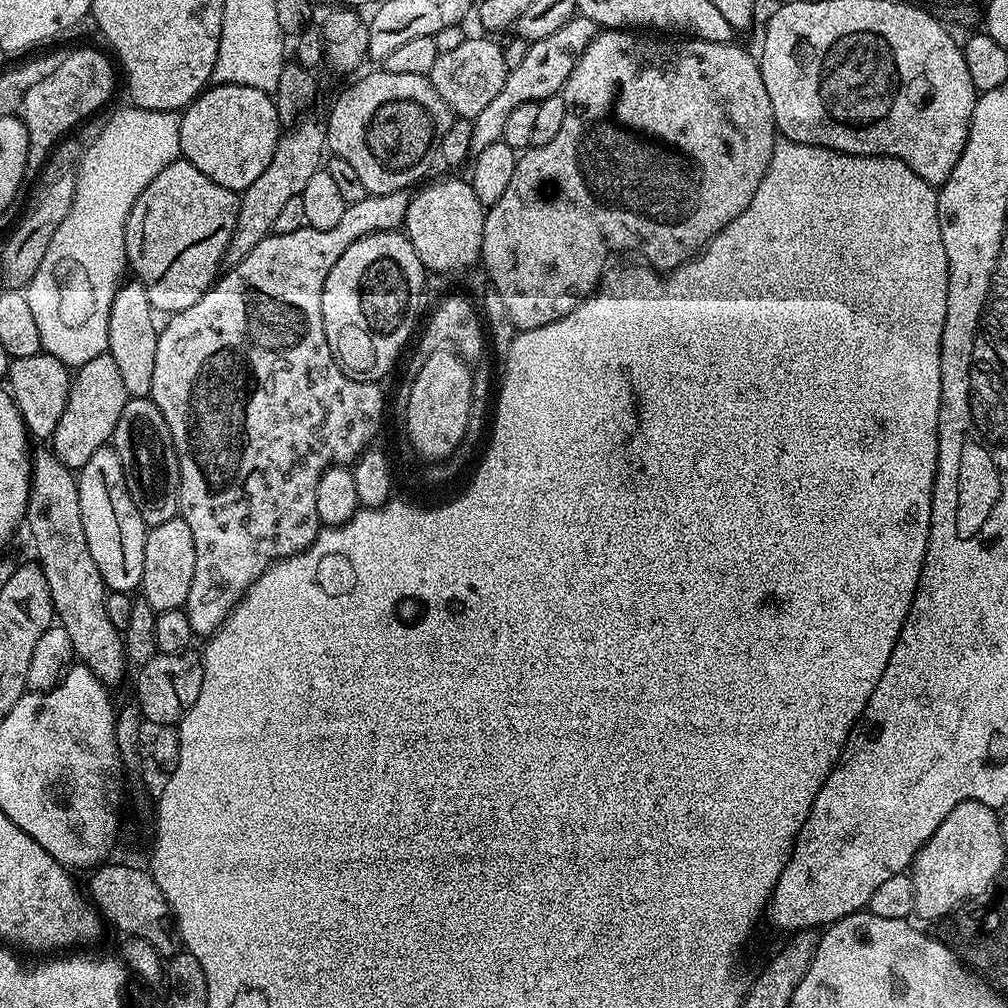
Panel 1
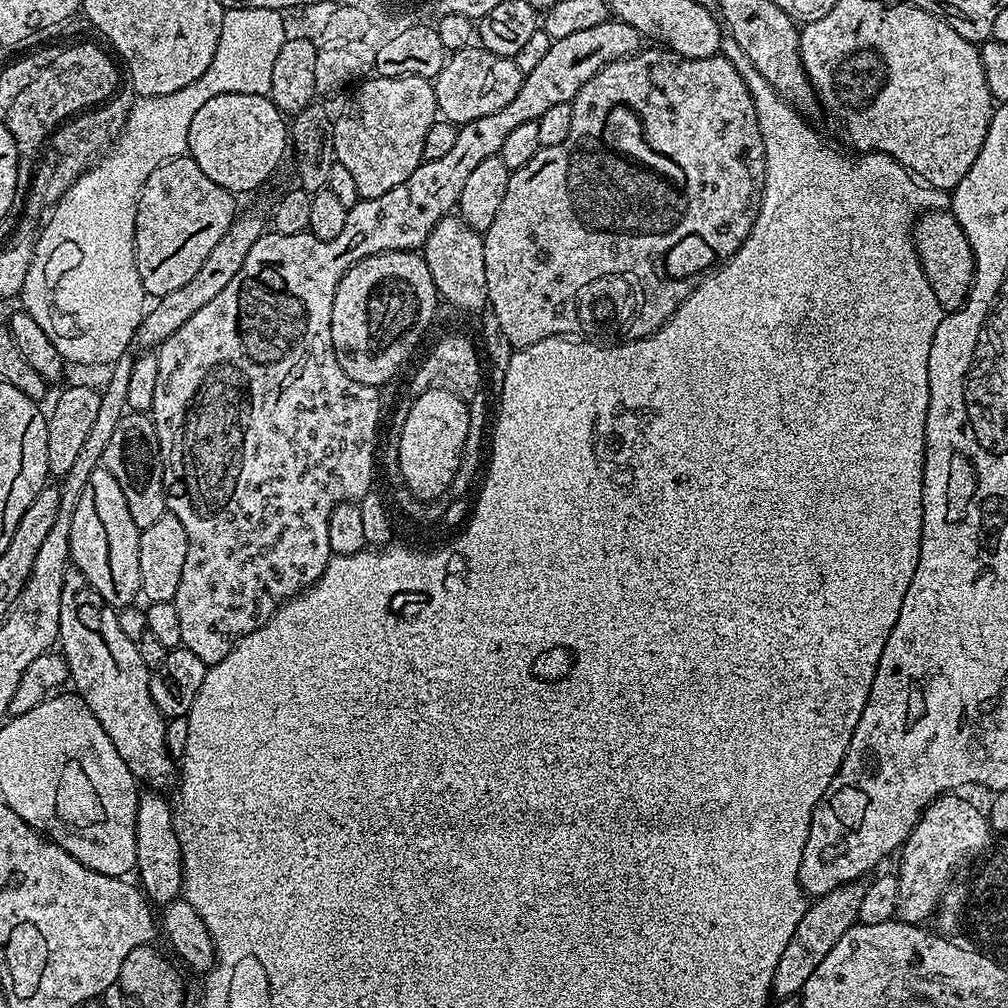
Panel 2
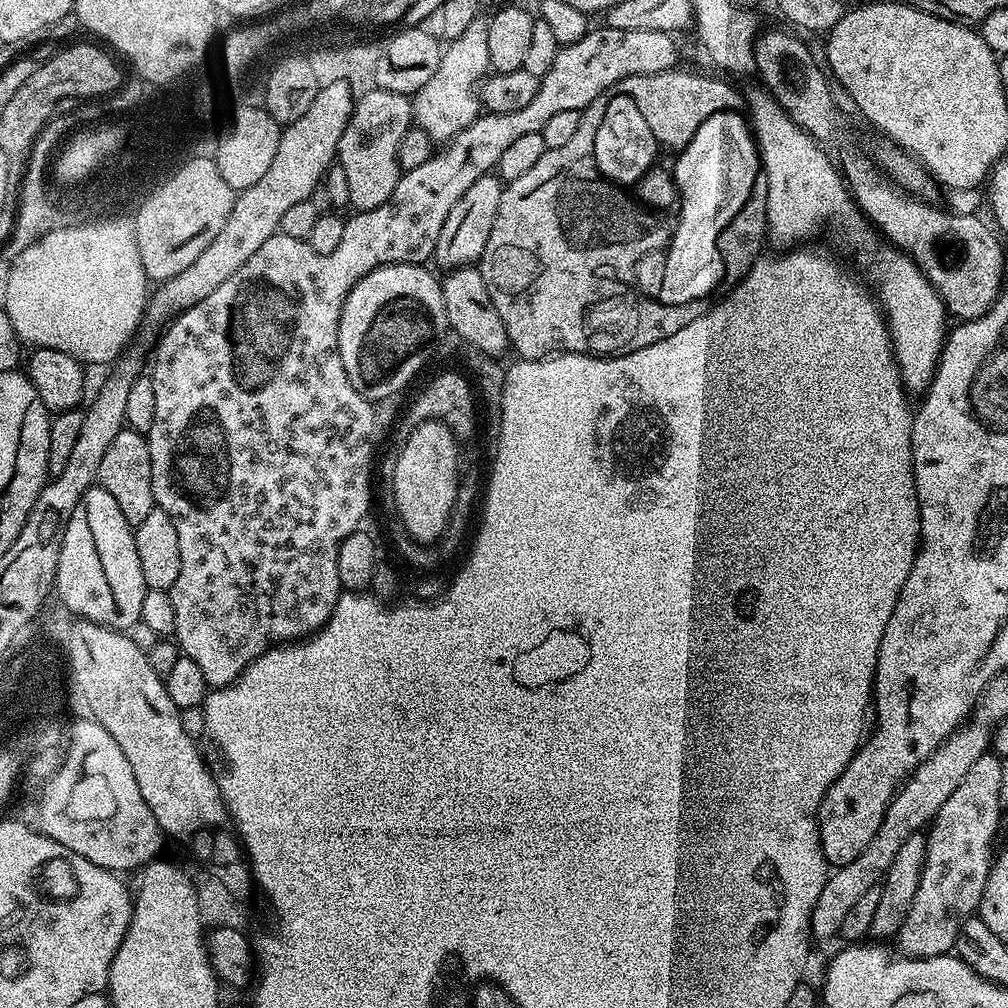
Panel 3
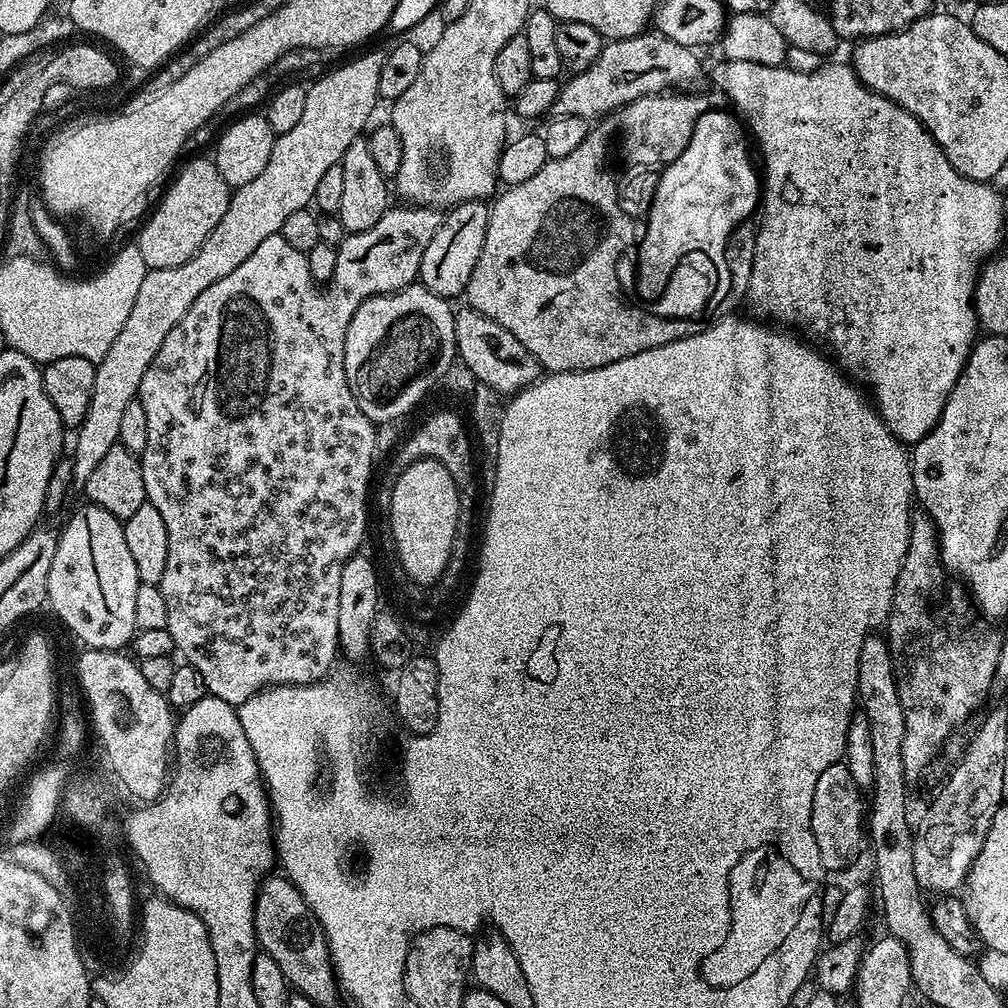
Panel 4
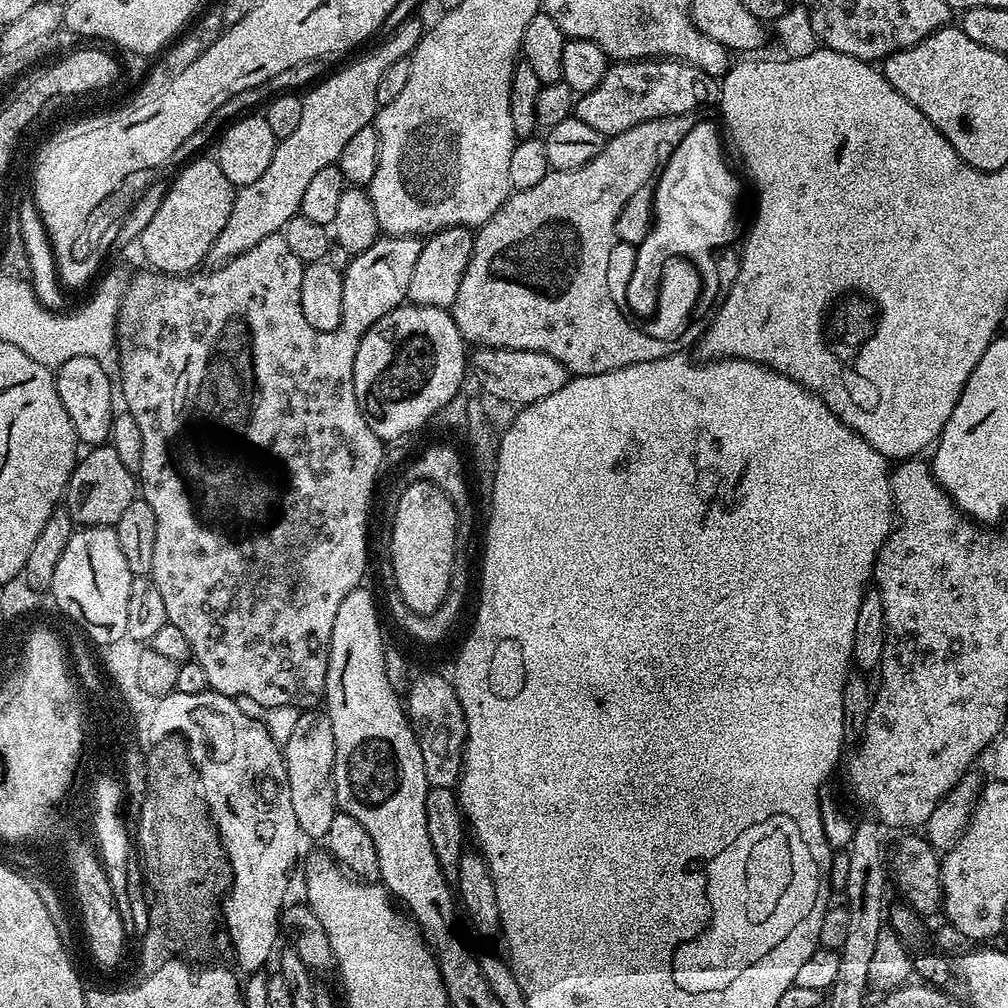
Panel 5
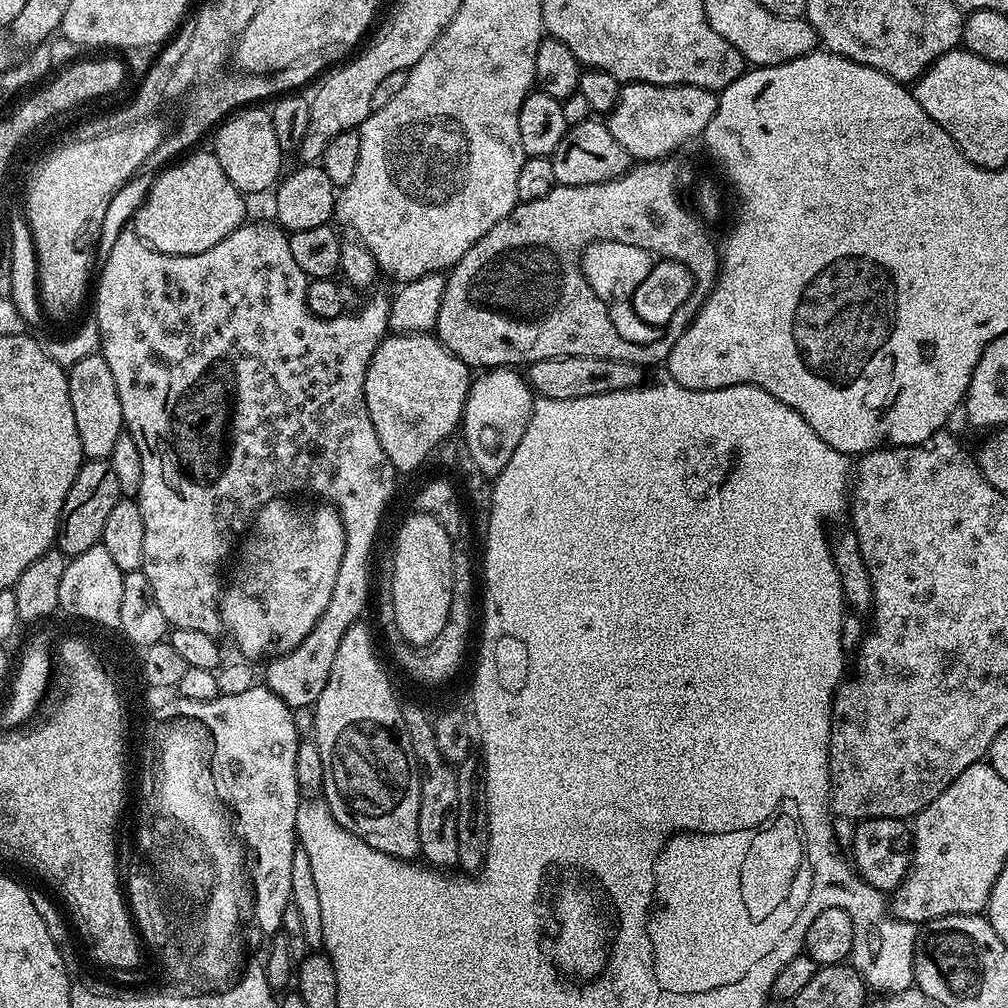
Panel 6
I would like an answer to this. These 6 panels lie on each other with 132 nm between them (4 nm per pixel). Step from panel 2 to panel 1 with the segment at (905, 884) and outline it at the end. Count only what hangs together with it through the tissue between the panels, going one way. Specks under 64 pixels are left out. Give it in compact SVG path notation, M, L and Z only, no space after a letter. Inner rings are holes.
M964 800L946 814L942 826L938 826L922 846L910 869L914 882L914 913L921 921L926 922L940 912L951 917L957 908L985 895L997 883L996 875L1004 868L1006 853L1000 819L997 809L973 800Z

